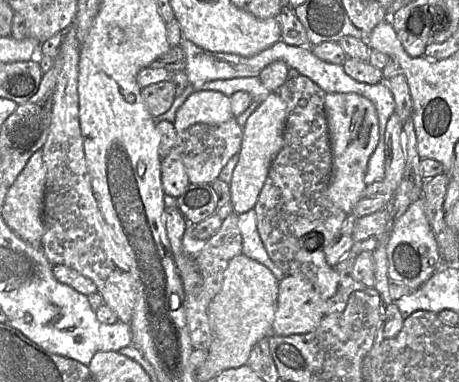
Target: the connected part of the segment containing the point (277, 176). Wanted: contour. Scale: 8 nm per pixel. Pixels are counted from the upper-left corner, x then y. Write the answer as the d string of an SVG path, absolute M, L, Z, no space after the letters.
M299 75L288 79L279 89L278 94L286 107L286 120L283 130L283 145L273 159L266 181L260 191L254 206L256 225L261 241L272 262L287 276L304 276L314 286L325 305L325 316L341 314L347 305L350 295L363 292L373 297L379 306L380 319L377 324L376 336L367 355L374 356L385 339L383 337L385 323L385 308L387 307L379 297L374 287L369 288L355 281L351 275L340 275L327 264L325 248L343 225L347 214L335 206L327 196L327 189L332 174L332 153L328 138L328 126L324 110L326 93L310 78Z

